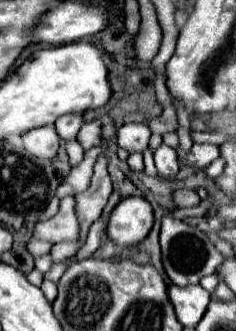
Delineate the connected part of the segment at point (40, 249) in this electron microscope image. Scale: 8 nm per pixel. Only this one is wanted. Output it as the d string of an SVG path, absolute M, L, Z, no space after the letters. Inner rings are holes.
M29 241L27 244L27 249L34 258L48 254L51 247L52 244L46 241Z

